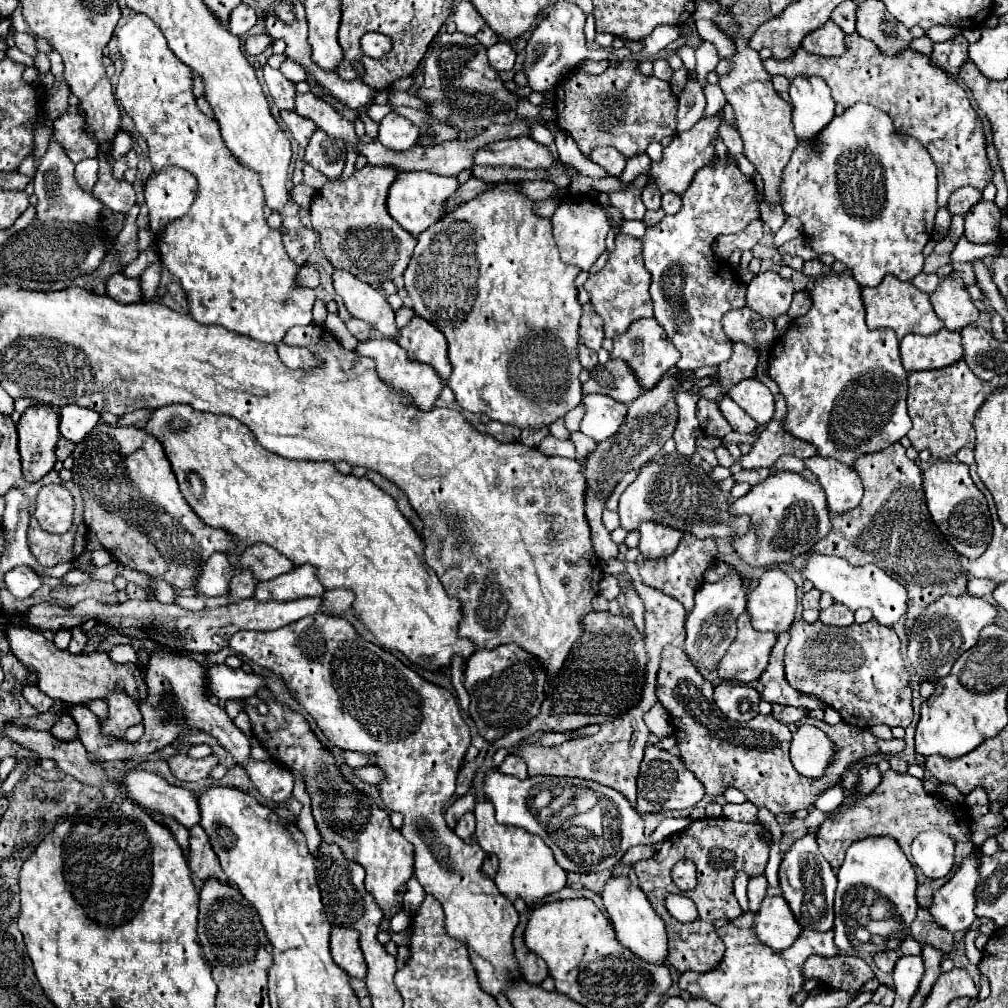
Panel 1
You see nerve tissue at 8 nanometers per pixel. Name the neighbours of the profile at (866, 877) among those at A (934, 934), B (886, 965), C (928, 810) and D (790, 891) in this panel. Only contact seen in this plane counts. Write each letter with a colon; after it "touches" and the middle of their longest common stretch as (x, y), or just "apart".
A: touches (913, 921)
B: touches (885, 950)
C: touches (870, 837)
D: touches (834, 899)

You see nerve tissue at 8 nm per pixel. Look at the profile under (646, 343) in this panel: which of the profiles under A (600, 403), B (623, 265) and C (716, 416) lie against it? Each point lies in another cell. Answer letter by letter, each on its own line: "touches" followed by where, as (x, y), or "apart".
A: apart
B: touches (631, 324)
C: apart

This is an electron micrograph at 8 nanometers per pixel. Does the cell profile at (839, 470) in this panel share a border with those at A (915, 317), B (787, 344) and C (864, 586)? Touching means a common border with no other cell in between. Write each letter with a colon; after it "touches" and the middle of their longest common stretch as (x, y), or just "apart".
A: apart
B: touches (836, 460)
C: apart

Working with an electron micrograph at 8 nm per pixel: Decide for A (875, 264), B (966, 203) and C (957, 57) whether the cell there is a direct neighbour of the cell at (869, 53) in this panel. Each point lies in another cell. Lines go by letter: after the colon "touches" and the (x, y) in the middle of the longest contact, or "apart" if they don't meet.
A: touches (905, 135)
B: touches (960, 187)
C: touches (940, 67)

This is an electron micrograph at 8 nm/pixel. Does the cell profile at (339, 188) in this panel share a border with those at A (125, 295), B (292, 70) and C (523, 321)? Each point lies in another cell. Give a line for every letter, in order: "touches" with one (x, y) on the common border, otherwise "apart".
A: apart
B: apart
C: touches (411, 256)

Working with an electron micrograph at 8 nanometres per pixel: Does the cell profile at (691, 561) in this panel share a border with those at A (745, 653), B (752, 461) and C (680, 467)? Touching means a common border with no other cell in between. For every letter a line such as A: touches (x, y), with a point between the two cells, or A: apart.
A: apart
B: apart
C: touches (698, 537)

